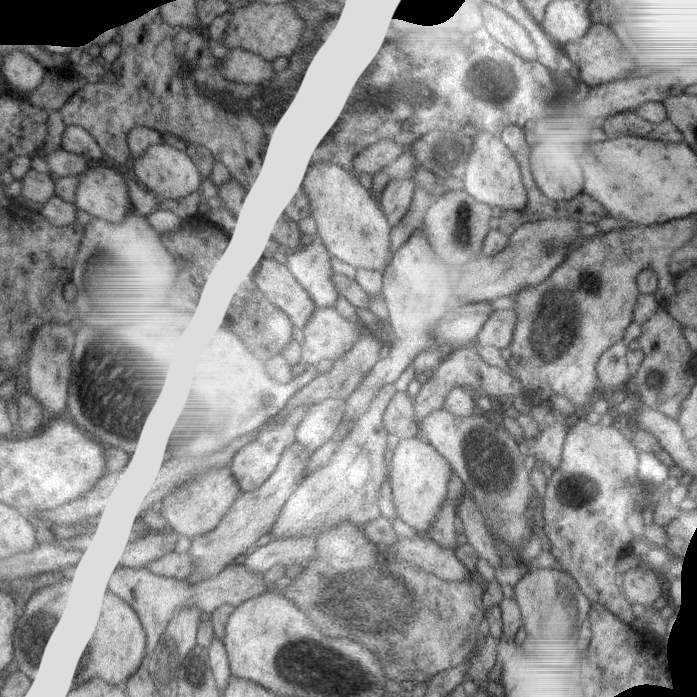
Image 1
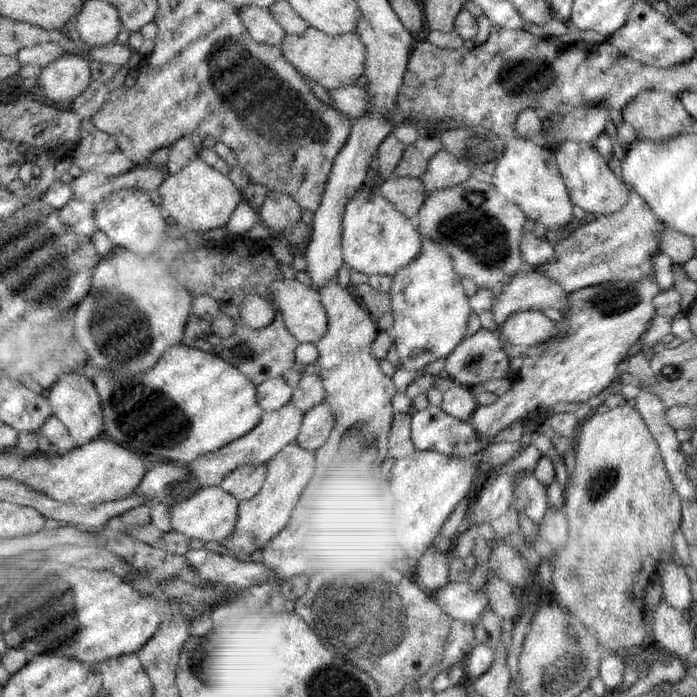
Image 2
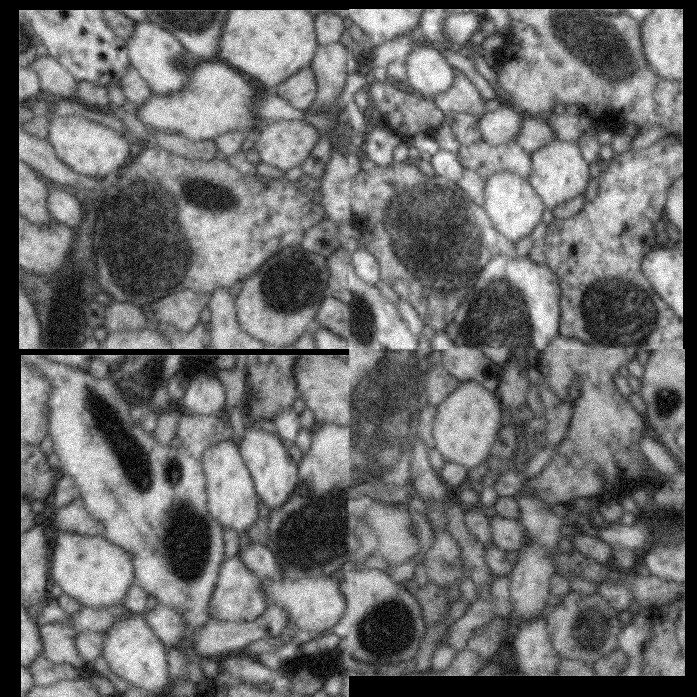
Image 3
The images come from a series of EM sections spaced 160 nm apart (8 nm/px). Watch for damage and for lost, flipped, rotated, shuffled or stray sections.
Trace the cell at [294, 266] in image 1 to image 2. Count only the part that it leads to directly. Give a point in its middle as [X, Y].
[387, 41]

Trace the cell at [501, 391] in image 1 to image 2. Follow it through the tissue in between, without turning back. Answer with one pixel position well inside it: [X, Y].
[476, 360]

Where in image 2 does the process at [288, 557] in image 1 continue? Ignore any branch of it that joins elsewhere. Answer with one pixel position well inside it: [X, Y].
[219, 569]

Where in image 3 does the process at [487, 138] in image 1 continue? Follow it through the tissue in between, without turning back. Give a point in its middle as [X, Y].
[230, 496]

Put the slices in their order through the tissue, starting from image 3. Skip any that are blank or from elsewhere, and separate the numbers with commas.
3, 2, 1

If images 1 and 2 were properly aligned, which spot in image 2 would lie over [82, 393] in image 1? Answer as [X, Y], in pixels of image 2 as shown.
[102, 412]

